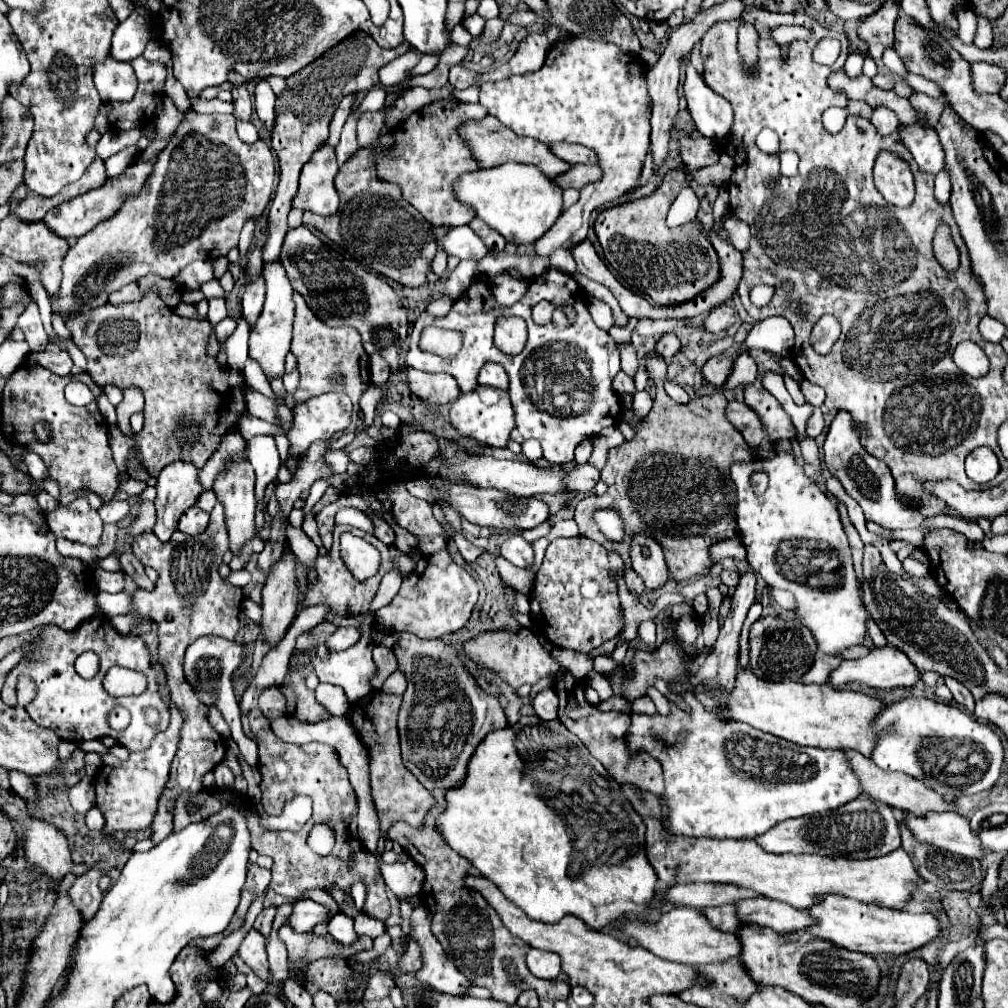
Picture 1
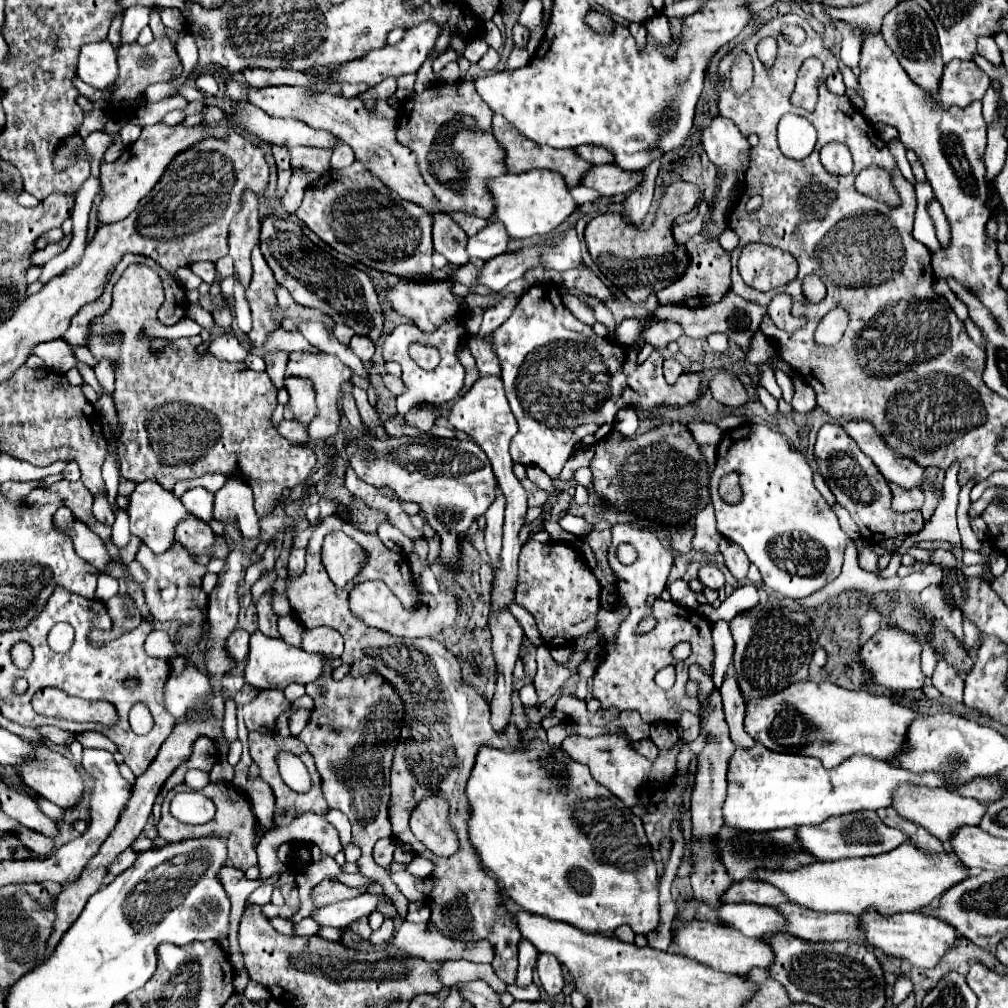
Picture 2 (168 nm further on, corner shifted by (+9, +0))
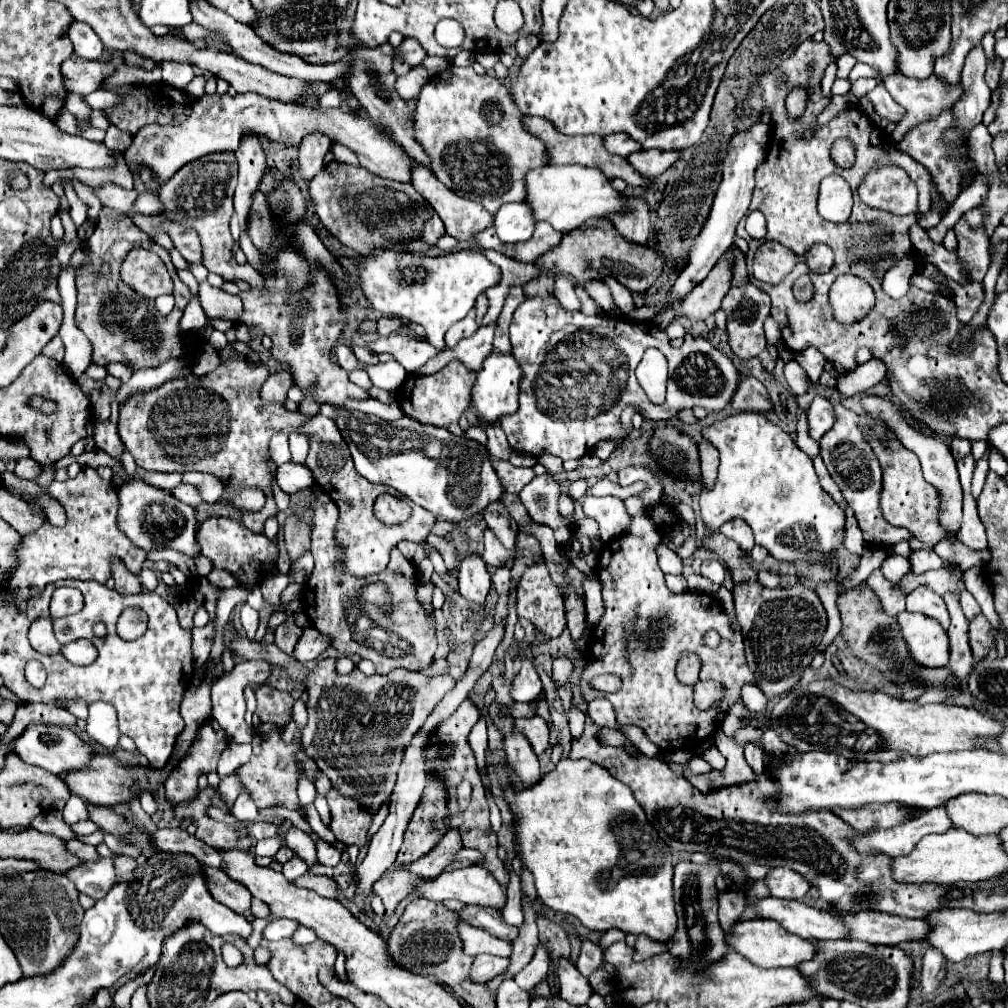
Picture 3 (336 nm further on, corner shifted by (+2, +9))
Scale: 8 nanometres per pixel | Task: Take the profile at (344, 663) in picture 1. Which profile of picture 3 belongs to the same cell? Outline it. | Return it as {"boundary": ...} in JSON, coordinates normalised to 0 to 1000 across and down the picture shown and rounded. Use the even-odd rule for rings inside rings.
{"boundary":[[[249,654],[249,656],[239,656],[235,662],[231,662],[229,668],[223,668],[217,672],[217,676],[209,684],[209,693],[211,693],[211,711],[217,715],[217,719],[223,723],[227,735],[233,737],[249,737],[251,725],[243,719],[241,709],[243,709],[243,693],[241,693],[241,684],[249,678],[263,678],[271,666],[271,658],[261,656],[261,654]]]}

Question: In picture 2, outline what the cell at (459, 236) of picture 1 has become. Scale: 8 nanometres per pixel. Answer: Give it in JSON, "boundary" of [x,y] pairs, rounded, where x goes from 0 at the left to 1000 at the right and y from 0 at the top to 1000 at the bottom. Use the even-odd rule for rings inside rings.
{"boundary":[[[486,218],[484,224],[480,228],[476,228],[476,232],[468,234],[464,238],[464,252],[478,256],[478,258],[486,258],[490,254],[496,254],[500,250],[504,250],[504,232],[500,232],[500,224],[496,224],[496,220]]]}

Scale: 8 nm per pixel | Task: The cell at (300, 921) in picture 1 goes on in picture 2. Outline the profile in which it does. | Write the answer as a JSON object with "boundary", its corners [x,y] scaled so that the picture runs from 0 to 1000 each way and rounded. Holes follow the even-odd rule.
{"boundary":[[[359,887],[355,891],[325,897],[321,901],[313,903],[312,913],[315,917],[343,921],[347,915],[357,913],[361,909],[367,909],[369,905],[373,905],[373,903],[377,903],[381,899],[389,899],[389,897],[391,897],[391,893],[387,889],[383,889],[383,887]]]}

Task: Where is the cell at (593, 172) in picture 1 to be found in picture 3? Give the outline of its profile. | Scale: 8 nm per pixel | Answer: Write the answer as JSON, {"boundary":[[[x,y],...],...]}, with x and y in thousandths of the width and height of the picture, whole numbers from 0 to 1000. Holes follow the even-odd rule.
{"boundary":[[[638,148],[638,150],[630,150],[622,156],[622,160],[630,166],[630,170],[636,176],[654,176],[656,172],[660,172],[670,158],[674,156],[672,150],[654,150],[654,148]]]}

